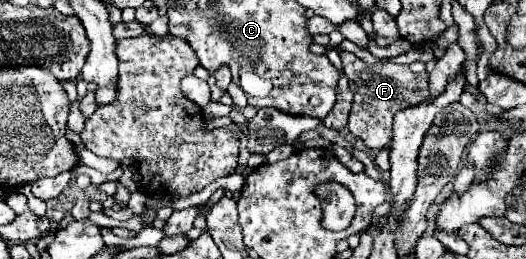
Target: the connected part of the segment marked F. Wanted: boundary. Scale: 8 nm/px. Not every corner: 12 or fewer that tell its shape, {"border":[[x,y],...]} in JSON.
{"border":[[346,50],[348,130],[390,146],[394,114],[428,98],[428,74],[370,66]]}

